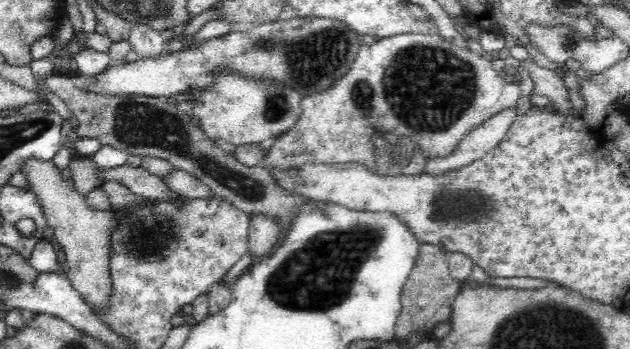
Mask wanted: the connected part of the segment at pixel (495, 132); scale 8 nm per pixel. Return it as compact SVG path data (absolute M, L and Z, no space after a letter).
M517 108L494 114L492 118L488 118L466 134L449 157L426 162L424 173L430 176L439 175L462 168L475 159L482 158L506 136L506 132L510 130L517 116Z

